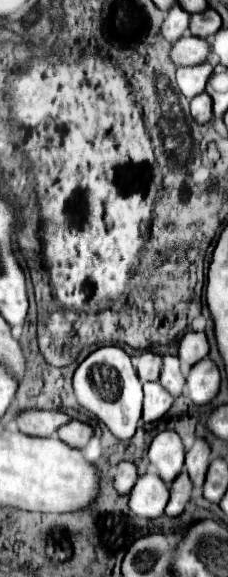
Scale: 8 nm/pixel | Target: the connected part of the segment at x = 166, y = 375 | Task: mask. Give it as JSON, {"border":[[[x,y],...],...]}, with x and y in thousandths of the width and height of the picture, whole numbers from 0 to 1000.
{"border":[[[728,615],[719,619],[719,633],[711,633],[711,646],[702,646],[702,664],[763,688],[789,688],[798,685],[816,657],[807,657],[807,650],[789,643],[781,619],[754,619],[754,615]]]}

